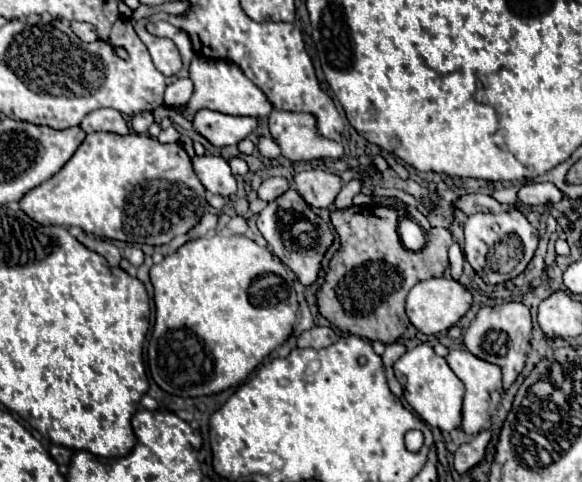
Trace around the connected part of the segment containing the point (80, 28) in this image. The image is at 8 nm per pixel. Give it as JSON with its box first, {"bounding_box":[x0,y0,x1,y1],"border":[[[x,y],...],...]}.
{"bounding_box":[71,21,97,41],"border":[[[73,21],[71,23],[71,29],[73,33],[81,39],[81,41],[95,41],[97,39],[97,31],[91,23],[79,23],[79,21]]]}

